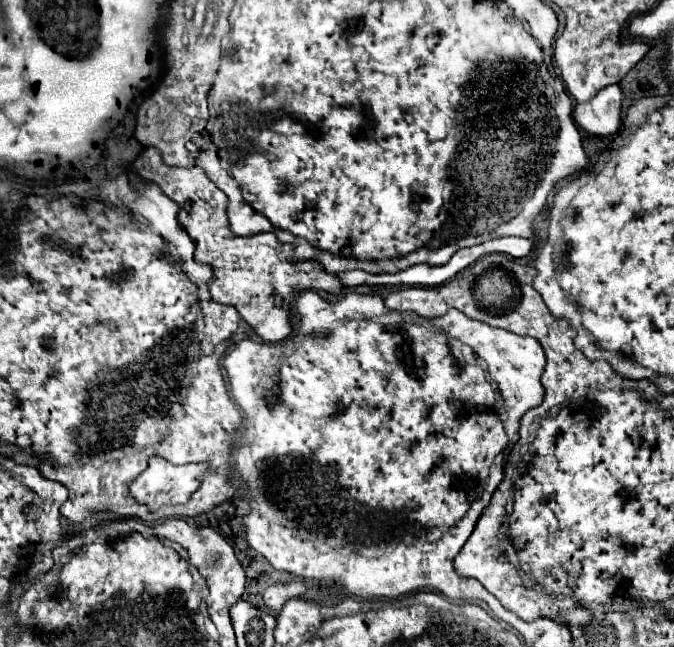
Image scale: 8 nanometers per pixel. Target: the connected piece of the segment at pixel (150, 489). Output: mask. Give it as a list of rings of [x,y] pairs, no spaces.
[[[150,458],[150,466],[132,482],[130,494],[148,504],[150,510],[162,504],[186,504],[198,488],[204,470],[204,464],[174,466],[164,458]]]

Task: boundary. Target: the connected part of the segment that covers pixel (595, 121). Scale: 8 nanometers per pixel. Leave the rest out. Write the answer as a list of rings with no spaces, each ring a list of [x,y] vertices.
[[[618,84],[602,88],[592,100],[576,104],[574,120],[590,134],[610,136],[620,130],[622,90]]]

